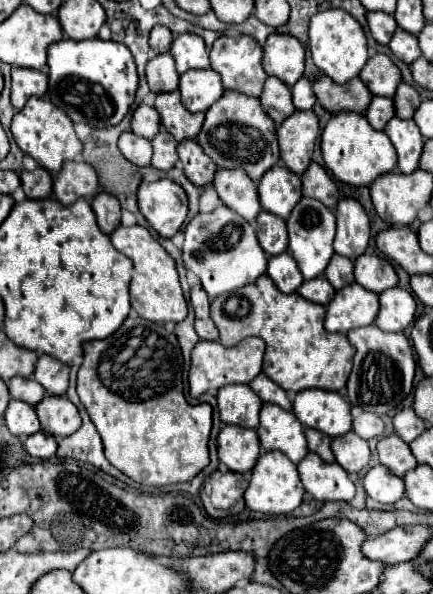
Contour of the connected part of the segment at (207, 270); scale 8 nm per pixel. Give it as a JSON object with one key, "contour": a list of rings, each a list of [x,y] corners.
{"contour":[[[219,206],[211,214],[197,214],[187,224],[183,262],[187,270],[201,278],[201,284],[211,300],[257,280],[261,274],[265,274],[267,260],[269,258],[259,246],[253,226],[225,206]]]}

